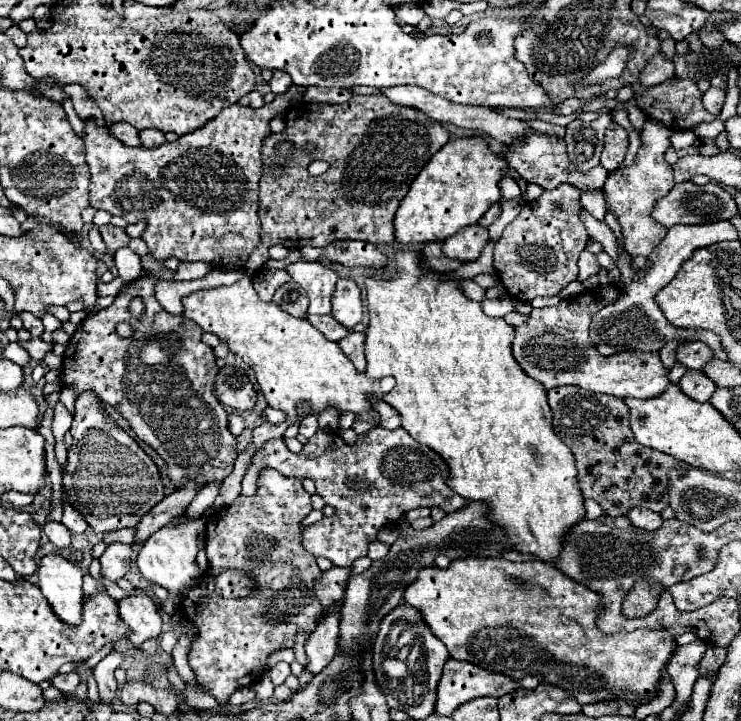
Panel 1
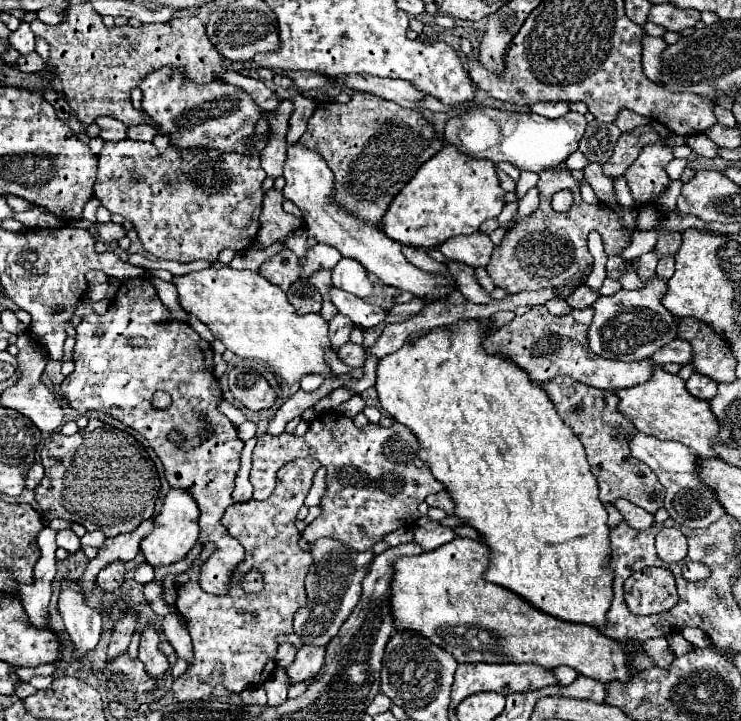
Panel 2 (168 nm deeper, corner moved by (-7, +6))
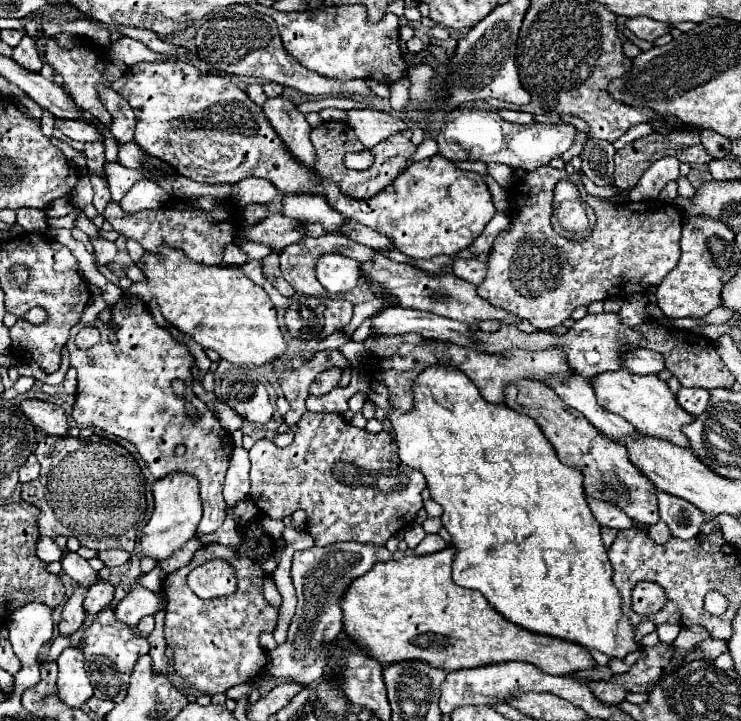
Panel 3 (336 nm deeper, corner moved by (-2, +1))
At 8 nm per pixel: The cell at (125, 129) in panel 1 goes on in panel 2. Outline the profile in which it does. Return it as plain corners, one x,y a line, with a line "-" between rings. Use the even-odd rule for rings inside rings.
97,117
97,125
101,127
101,137
107,141
123,141
127,139
127,125
113,117

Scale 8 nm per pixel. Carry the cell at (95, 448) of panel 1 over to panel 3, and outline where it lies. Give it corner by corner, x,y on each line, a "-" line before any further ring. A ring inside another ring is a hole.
44,436
38,442
36,458
42,464
40,476
34,482
22,484
20,492
22,492
22,500
40,508
40,518
38,518
40,536
48,536
48,538
74,536
82,546
92,550
120,548
126,552
134,552
136,530
146,516
146,496
144,496
144,474
128,450
100,436
90,436
86,440
72,436
68,438

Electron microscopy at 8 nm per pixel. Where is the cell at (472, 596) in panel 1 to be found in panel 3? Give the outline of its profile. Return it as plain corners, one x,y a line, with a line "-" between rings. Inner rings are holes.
446,548
428,556
376,562
342,594
342,632
382,666
422,660
444,672
454,672
522,660
556,676
596,666
586,648
516,628
516,624
500,618
482,594
452,584
452,552

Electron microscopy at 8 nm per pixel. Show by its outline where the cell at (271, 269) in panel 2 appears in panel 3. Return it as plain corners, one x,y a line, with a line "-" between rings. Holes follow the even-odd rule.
270,254
270,256
266,256
262,262
264,262
262,272
264,272
266,280
268,280
282,296
292,296
292,294
294,294
294,288
282,278
280,268
278,268
278,256
276,256
276,254

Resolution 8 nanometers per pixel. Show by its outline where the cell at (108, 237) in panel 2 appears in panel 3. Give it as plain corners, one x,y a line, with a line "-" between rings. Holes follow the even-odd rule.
80,212
80,214
76,216
76,228
80,228
82,232
86,232
88,236
100,236
100,230
92,224
92,220
90,220
84,212

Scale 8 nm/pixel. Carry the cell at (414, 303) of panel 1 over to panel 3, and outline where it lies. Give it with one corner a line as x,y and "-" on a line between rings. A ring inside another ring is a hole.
428,366
428,370
424,370
418,376
418,382
414,386
414,410
412,412
402,414
402,412
396,412
394,408
390,408
390,410
392,412
390,412
388,420
392,422
392,428
396,434
400,460
406,466
410,466
412,470
418,470
426,476
426,486
430,490
432,500
438,502
444,510
442,512
442,524
448,530
448,534
452,536
450,544
456,550
456,556
452,562
452,580
458,586
478,590
498,614
502,614
508,622
516,624
524,630
552,636
552,638
560,638
560,640
568,640
568,642
580,644
584,648
596,648
602,654
608,654
608,656
620,658
620,660
624,660
630,652
636,652
640,648
634,640
636,628
632,626
630,618
624,616
624,612
622,612
620,592
616,590
616,586
612,582
612,566
610,566
610,560
606,556
606,548
604,548
602,538
600,538
600,524
596,522
596,518
592,516
592,512
586,504
580,472
572,470
570,466
564,466
556,458
552,444
546,440
540,426
532,418
516,414
514,410
508,410
508,406
504,406
504,404
496,406
496,404
486,402
484,398
480,398
480,392
476,390
474,382
468,376
464,376
460,370
448,368
448,366

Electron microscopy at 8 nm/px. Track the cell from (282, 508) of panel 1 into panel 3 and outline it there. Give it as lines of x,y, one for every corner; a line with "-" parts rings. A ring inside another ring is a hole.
252,522
244,528
246,542
240,546
240,550
226,548
220,544
208,544
202,546
190,564
184,568
168,574
168,582
164,578
164,594
168,588
168,612
164,622
164,638
168,646
174,650
174,670
184,682
188,682
192,688
204,692
204,694
218,694
226,692
232,686
254,682
258,678
258,672
262,676
262,670
266,666
266,652
258,644
258,634
272,632
276,628
278,608
268,606
262,594
262,582
264,572
260,568
260,560
272,552
272,540
264,532
260,522
-
222,558
234,568
234,576
238,580
238,588
228,598
216,598
216,600
202,600
198,598
186,584
186,576
202,566
208,560

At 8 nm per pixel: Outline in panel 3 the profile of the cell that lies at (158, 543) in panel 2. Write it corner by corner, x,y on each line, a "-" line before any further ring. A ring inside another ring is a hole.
166,474
164,478
154,480
152,494
154,494
154,514
150,522
144,526
140,542
146,556
164,560
174,550
180,550
192,536
196,536
196,528
202,516
198,480
192,474

